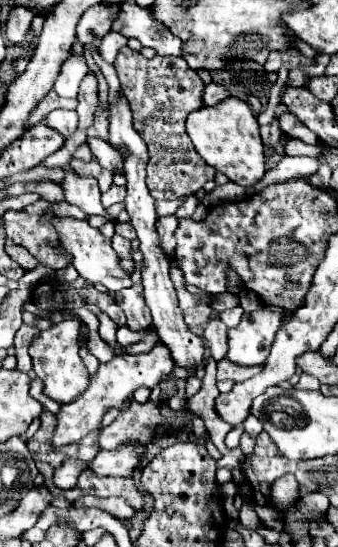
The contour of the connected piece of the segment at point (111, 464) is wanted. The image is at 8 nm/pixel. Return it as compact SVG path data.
M141 443L121 445L115 451L99 451L97 457L89 463L89 469L101 477L129 477L133 469L139 467L143 453L145 445Z

